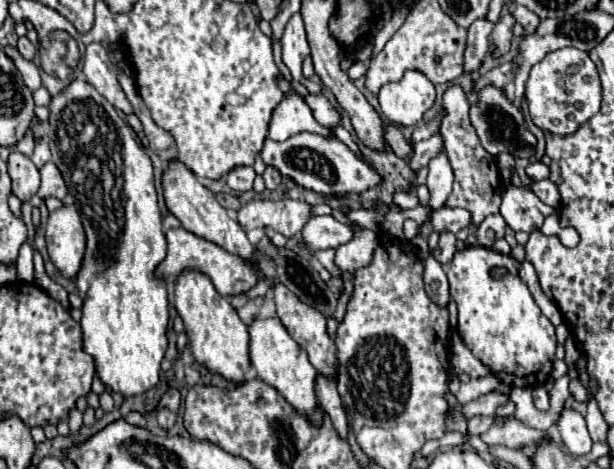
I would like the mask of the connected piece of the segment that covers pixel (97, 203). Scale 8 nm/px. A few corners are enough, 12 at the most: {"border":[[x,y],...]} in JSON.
{"border":[[74,79],[48,145],[88,239],[84,349],[110,391],[158,383],[166,237],[152,161]]}

